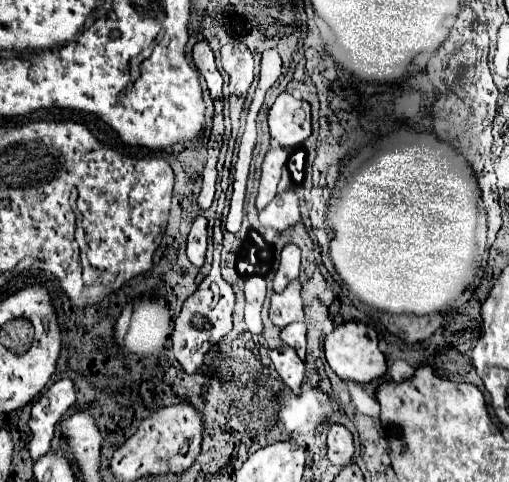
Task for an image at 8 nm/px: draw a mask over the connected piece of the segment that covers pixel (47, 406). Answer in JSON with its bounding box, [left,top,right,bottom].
[29,378,75,460]

